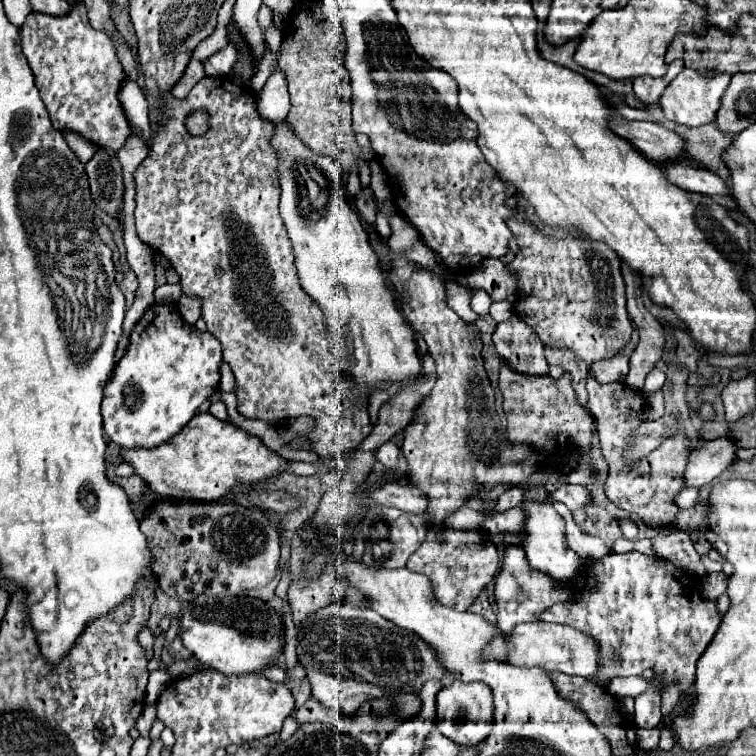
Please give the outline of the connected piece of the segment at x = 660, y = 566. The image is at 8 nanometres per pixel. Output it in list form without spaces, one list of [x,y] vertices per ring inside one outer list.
[[[639,552],[627,554],[607,554],[601,560],[593,560],[583,564],[579,578],[575,584],[575,600],[567,600],[563,604],[553,606],[541,620],[567,624],[575,630],[581,630],[593,636],[601,646],[601,672],[597,676],[599,686],[607,686],[615,676],[641,676],[641,670],[653,668],[655,672],[665,674],[667,686],[671,682],[679,682],[681,692],[691,692],[695,680],[695,662],[705,652],[711,642],[721,616],[717,614],[715,602],[707,602],[701,598],[699,588],[695,586],[695,576],[679,570],[667,560],[653,560]]]

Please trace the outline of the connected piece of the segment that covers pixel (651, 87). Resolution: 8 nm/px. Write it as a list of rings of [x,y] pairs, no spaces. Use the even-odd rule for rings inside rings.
[[[675,60],[675,62],[669,64],[667,74],[661,76],[661,78],[635,78],[633,80],[635,96],[643,104],[657,104],[659,102],[659,94],[663,94],[663,90],[673,82],[675,74],[679,74],[679,70],[683,70],[683,68],[685,68],[683,60]]]

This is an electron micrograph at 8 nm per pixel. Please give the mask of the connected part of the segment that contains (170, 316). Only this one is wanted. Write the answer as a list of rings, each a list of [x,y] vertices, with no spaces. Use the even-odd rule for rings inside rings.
[[[151,304],[143,318],[135,324],[129,336],[129,346],[123,358],[117,362],[111,380],[105,386],[101,404],[105,436],[121,450],[129,448],[155,448],[179,434],[189,420],[199,414],[199,406],[217,390],[221,366],[221,344],[207,330],[191,326],[177,310],[175,304]]]

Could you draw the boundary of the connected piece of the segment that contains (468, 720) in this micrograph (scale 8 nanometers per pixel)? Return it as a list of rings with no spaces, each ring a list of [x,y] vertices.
[[[451,682],[437,696],[437,728],[459,746],[477,746],[489,736],[494,705],[491,690],[481,682]]]

